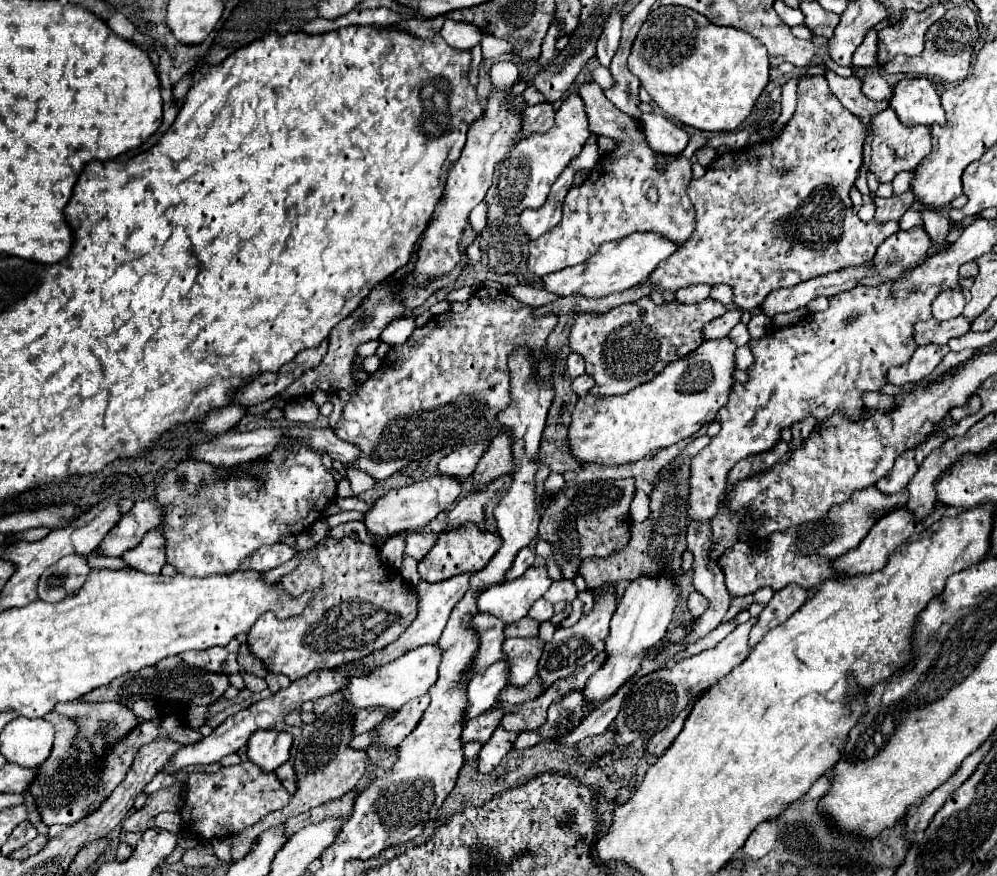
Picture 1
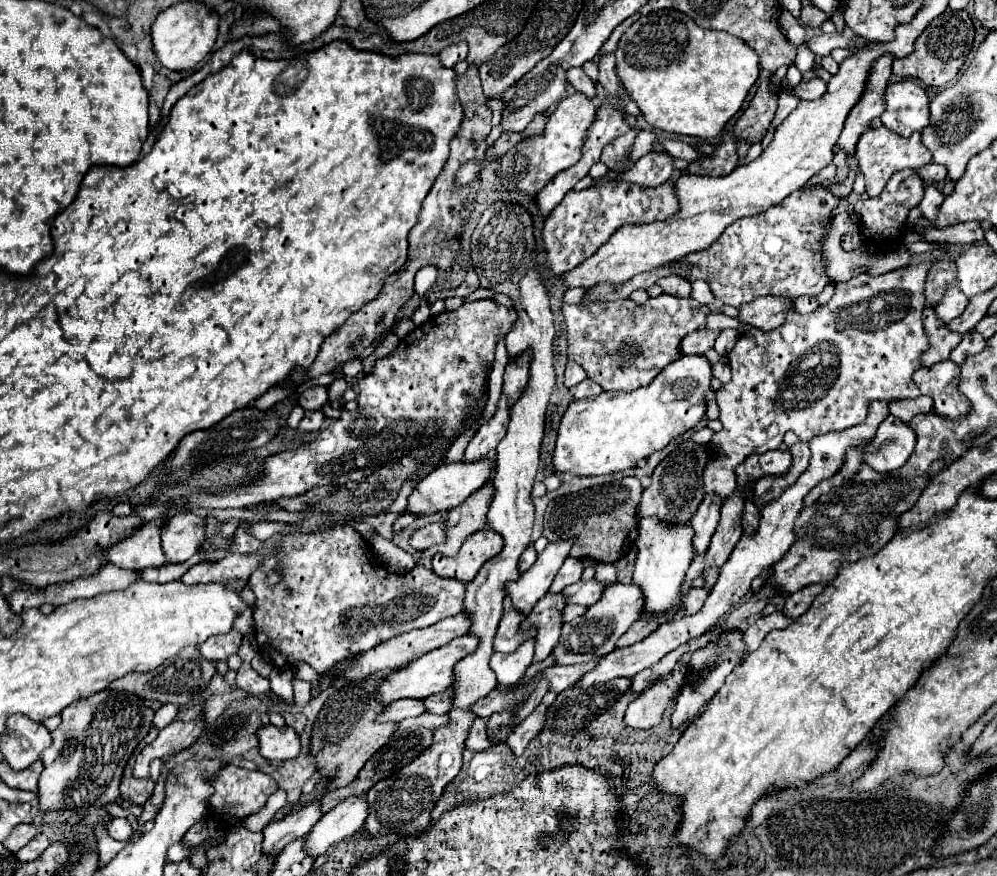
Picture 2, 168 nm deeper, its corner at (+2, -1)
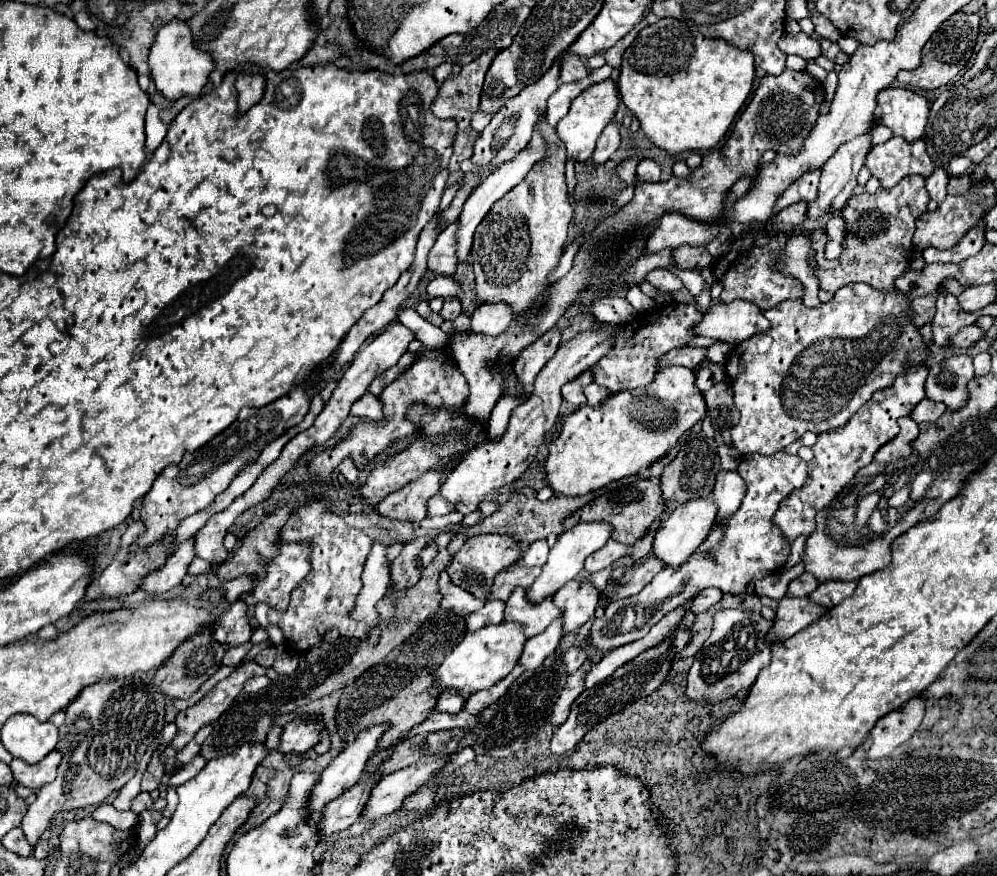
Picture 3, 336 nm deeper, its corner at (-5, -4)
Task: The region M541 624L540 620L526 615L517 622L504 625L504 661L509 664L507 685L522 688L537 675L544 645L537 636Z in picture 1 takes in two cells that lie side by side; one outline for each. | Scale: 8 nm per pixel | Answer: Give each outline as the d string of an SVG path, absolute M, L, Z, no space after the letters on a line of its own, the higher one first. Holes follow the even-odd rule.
M524 616L521 620L504 625L504 639L506 638L534 638L537 637L540 625L543 624L536 618Z
M538 636L534 638L506 638L503 642L504 661L509 664L507 669L507 685L522 688L537 675L538 662L542 654L544 642Z

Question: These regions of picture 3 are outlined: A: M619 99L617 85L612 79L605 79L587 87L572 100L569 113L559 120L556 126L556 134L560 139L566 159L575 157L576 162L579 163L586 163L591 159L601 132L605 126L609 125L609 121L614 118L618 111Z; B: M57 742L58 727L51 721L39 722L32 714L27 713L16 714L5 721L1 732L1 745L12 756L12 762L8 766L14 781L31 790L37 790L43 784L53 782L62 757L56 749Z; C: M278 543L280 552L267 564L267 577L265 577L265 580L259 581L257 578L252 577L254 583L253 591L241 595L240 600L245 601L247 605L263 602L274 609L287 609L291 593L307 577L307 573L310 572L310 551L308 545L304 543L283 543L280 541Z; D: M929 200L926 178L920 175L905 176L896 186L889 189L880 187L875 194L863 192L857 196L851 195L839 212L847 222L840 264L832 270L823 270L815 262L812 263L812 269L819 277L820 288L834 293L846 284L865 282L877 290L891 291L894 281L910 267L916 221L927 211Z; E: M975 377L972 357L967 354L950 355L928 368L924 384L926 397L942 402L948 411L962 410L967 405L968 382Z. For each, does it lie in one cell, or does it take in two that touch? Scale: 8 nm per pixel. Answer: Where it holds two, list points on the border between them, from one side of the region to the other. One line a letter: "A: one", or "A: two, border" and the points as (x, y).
A: one
B: two, border (55, 749), (41, 761), (33, 764), (28, 764), (18, 757), (12, 759)
C: one
D: one
E: one

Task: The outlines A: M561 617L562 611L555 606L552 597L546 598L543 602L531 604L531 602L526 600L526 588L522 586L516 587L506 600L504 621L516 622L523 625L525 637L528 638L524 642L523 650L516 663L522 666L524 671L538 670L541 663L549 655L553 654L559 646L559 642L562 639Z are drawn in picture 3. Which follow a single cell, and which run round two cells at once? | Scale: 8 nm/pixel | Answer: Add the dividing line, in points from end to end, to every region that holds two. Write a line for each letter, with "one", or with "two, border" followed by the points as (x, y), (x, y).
A: two, border (560, 618), (557, 617), (545, 629), (528, 638)

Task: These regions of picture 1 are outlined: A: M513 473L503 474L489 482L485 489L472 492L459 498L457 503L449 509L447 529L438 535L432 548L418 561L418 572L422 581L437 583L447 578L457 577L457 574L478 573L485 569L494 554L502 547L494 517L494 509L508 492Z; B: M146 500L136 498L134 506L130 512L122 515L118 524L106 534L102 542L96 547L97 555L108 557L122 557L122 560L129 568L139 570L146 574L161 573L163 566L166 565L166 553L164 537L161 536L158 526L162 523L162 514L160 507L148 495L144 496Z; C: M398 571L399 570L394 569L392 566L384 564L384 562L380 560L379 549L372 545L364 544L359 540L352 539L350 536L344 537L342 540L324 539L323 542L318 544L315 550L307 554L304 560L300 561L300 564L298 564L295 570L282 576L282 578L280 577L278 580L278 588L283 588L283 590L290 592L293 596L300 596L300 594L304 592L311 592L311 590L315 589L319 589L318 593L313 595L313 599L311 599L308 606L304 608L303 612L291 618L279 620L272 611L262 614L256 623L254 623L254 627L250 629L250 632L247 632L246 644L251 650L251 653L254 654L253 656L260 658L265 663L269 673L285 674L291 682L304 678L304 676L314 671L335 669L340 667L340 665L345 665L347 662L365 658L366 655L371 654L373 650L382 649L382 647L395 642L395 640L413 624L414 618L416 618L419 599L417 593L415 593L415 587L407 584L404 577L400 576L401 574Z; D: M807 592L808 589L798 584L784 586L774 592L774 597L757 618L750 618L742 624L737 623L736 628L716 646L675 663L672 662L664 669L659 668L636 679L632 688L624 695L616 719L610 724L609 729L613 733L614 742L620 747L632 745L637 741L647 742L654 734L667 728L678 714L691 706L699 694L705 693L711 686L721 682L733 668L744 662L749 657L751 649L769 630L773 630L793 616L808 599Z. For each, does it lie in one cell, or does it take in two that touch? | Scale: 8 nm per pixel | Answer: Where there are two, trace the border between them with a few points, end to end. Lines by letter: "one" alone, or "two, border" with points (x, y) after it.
A: two, border (447, 529), (458, 528), (470, 521), (479, 529), (496, 533)
B: two, border (157, 529), (150, 529), (134, 547), (130, 547), (122, 556)
C: one
D: two, border (757, 618), (748, 634), (750, 649)

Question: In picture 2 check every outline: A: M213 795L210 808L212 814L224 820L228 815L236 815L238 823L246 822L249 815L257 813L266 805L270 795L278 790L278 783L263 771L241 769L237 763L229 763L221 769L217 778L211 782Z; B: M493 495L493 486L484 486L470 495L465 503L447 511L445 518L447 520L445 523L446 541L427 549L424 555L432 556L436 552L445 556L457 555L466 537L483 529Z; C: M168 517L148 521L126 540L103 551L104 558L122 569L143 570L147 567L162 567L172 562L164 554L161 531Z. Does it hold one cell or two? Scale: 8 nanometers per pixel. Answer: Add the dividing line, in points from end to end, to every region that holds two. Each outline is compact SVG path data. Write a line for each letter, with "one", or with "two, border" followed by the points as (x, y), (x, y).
A: one
B: one
C: one

